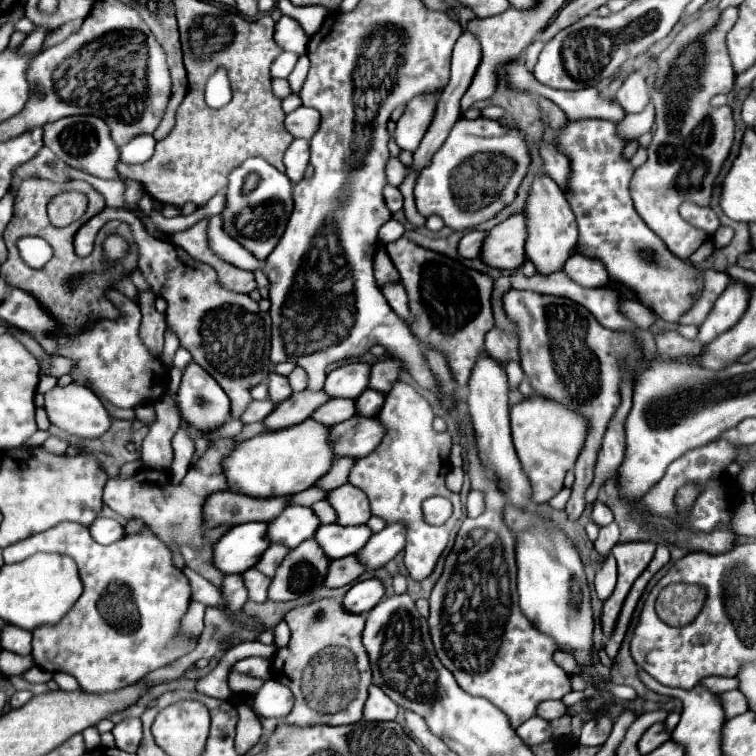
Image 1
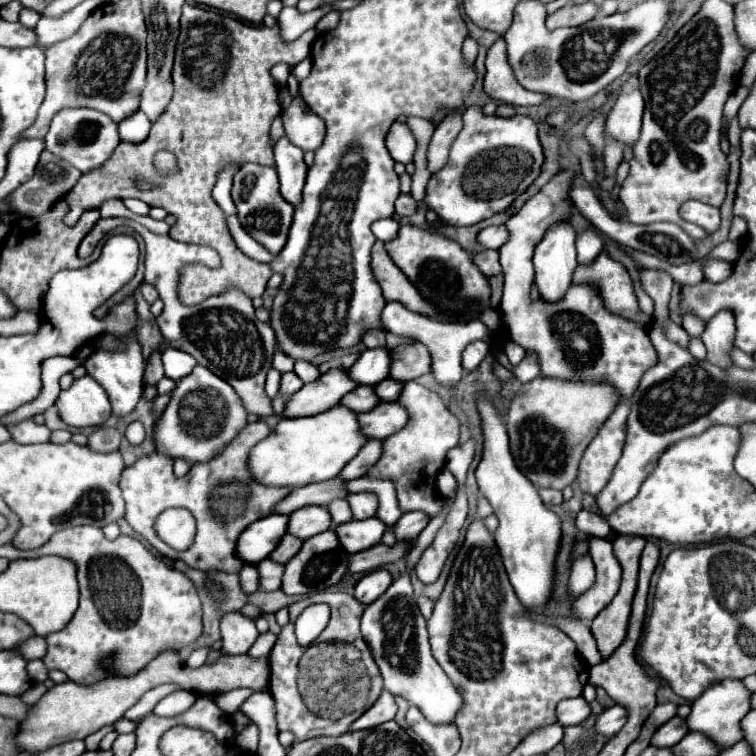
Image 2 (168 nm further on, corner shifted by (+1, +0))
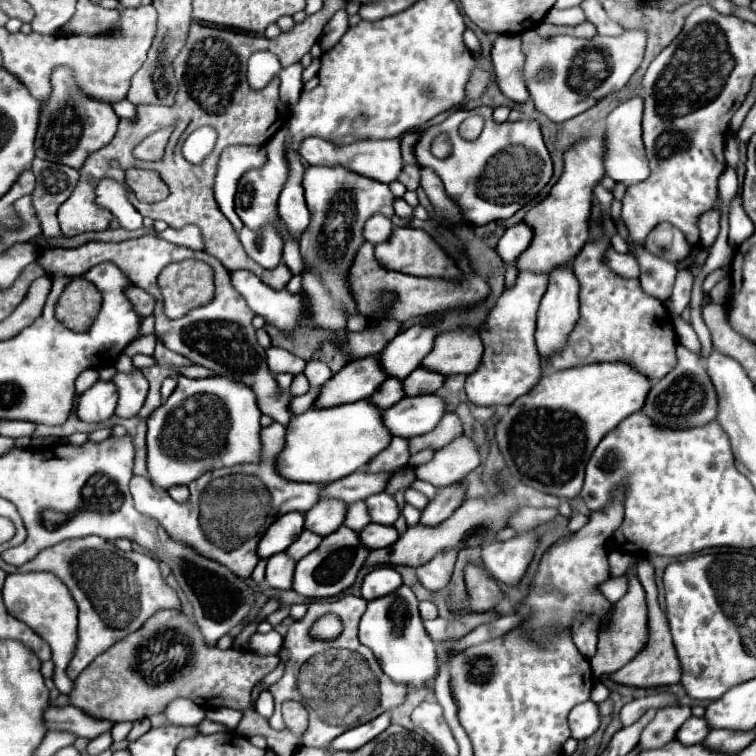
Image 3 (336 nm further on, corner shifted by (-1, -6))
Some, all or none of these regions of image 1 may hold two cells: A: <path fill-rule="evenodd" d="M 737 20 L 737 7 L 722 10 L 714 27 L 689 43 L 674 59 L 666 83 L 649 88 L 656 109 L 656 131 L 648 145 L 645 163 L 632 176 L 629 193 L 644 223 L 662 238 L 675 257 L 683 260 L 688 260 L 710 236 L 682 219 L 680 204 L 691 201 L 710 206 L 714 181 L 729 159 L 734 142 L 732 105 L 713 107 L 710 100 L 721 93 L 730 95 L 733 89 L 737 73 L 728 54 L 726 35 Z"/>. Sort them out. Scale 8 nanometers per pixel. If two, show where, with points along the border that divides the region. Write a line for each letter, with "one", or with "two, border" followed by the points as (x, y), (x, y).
A: one

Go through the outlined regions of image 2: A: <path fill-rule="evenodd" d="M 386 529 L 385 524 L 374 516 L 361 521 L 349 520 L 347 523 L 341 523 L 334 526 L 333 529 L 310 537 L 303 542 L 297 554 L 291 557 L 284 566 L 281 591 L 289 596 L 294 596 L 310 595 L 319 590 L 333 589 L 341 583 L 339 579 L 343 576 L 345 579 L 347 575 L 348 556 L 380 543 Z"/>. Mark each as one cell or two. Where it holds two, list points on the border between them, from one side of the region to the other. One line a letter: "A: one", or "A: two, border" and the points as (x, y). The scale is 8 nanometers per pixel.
A: two, border (333, 529), (338, 543), (349, 554)

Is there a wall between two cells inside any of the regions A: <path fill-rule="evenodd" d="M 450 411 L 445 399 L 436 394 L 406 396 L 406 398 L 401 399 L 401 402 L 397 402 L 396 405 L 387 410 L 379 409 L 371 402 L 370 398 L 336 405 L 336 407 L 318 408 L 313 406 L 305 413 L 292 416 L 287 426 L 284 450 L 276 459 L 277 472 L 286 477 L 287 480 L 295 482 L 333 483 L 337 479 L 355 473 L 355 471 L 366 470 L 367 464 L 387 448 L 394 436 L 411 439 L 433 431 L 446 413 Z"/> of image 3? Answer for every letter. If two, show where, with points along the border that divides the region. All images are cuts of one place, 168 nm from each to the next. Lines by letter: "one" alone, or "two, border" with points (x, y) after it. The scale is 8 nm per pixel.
A: two, border (383, 410), (382, 418), (384, 425), (394, 435)

